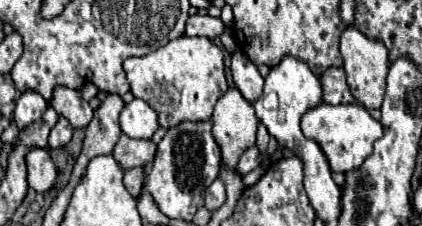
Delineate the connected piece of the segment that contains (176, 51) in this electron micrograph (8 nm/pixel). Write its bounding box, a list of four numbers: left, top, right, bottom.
[124,36,228,128]

